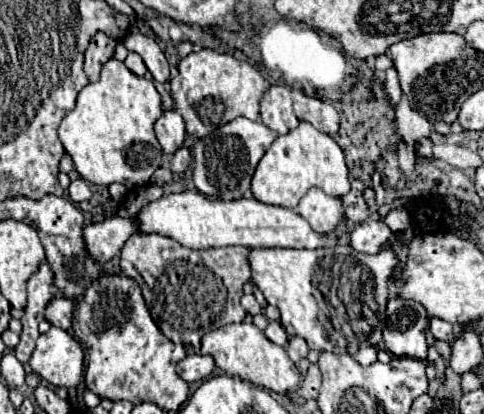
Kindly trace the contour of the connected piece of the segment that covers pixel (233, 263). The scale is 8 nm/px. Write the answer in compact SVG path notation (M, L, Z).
M135 233L120 251L120 267L126 276L142 288L149 313L163 335L175 343L179 339L183 345L199 347L205 333L215 331L227 323L241 323L245 319L247 313L241 309L239 299L243 297L243 283L251 277L247 251L249 249L245 247L193 251L169 237L155 233Z

